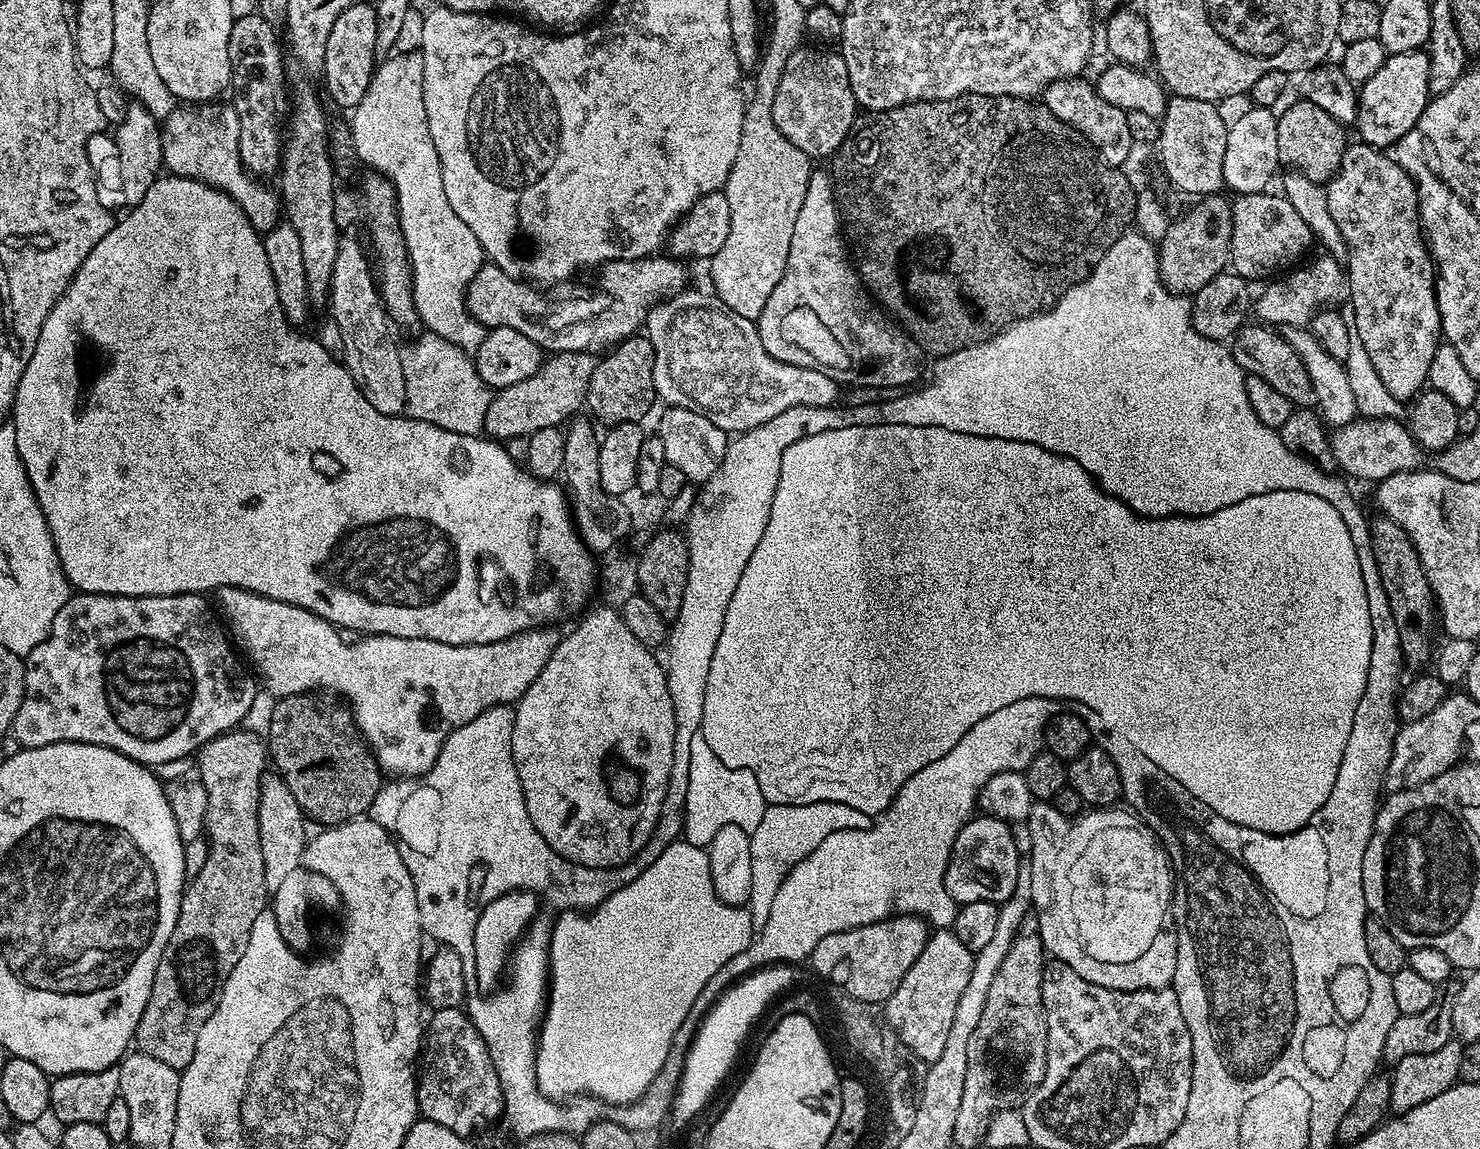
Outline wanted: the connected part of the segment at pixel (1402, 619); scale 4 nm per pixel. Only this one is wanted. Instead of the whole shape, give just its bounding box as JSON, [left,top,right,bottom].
[1370,514,1438,670]

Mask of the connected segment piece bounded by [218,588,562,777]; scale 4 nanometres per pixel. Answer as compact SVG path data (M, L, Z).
M221 588L218 592L220 596L220 604L224 607L223 619L228 619L227 627L230 629L231 635L234 637L235 643L242 649L243 655L252 659L252 664L256 667L255 675L273 692L273 697L281 696L302 696L305 694L315 693L315 688L321 688L321 693L332 694L328 692L337 692L340 697L346 701L347 707L350 709L355 722L356 728L363 736L365 744L372 749L372 755L376 761L380 763L381 773L392 776L412 776L429 772L432 769L432 763L438 758L438 754L444 745L444 739L454 730L458 730L462 726L466 726L466 722L474 722L474 718L478 714L482 714L486 710L490 710L499 704L509 706L515 705L526 694L526 690L530 690L530 686L534 686L534 678L538 678L538 674L542 674L542 670L546 666L546 662L550 662L550 654L554 654L554 650L560 644L562 635L561 629L556 626L541 626L531 628L525 632L515 632L510 638L499 640L498 642L490 642L489 644L443 644L442 642L434 642L433 640L423 640L422 638L394 638L393 636L373 636L371 634L361 635L353 644L347 644L343 640L341 629L323 620L318 614L314 614L310 610L306 610L302 606L294 606L290 602L278 602L274 598L266 598L254 594L250 590L242 590L241 588Z

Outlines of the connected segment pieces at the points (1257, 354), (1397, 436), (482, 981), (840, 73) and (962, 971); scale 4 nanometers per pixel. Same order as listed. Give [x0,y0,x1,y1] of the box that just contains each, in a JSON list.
[[1230,322,1317,407],[1330,417,1426,484],[474,890,542,990],[771,46,858,160],[883,930,974,1062]]

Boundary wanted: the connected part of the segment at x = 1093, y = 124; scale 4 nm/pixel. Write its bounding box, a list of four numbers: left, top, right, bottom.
[1042,78,1133,166]

